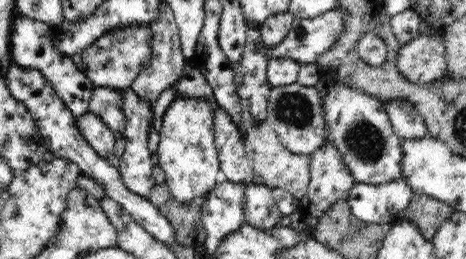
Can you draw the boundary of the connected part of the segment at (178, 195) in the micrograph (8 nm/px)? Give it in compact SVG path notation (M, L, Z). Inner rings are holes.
M175 96L175 99L169 104L165 114L163 114L163 123L159 130L159 142L157 144L158 165L165 172L167 187L175 200L187 203L195 200L203 202L203 196L210 193L220 182L221 173L219 170L218 150L214 143L214 124L215 109L213 104L201 98L181 98Z

